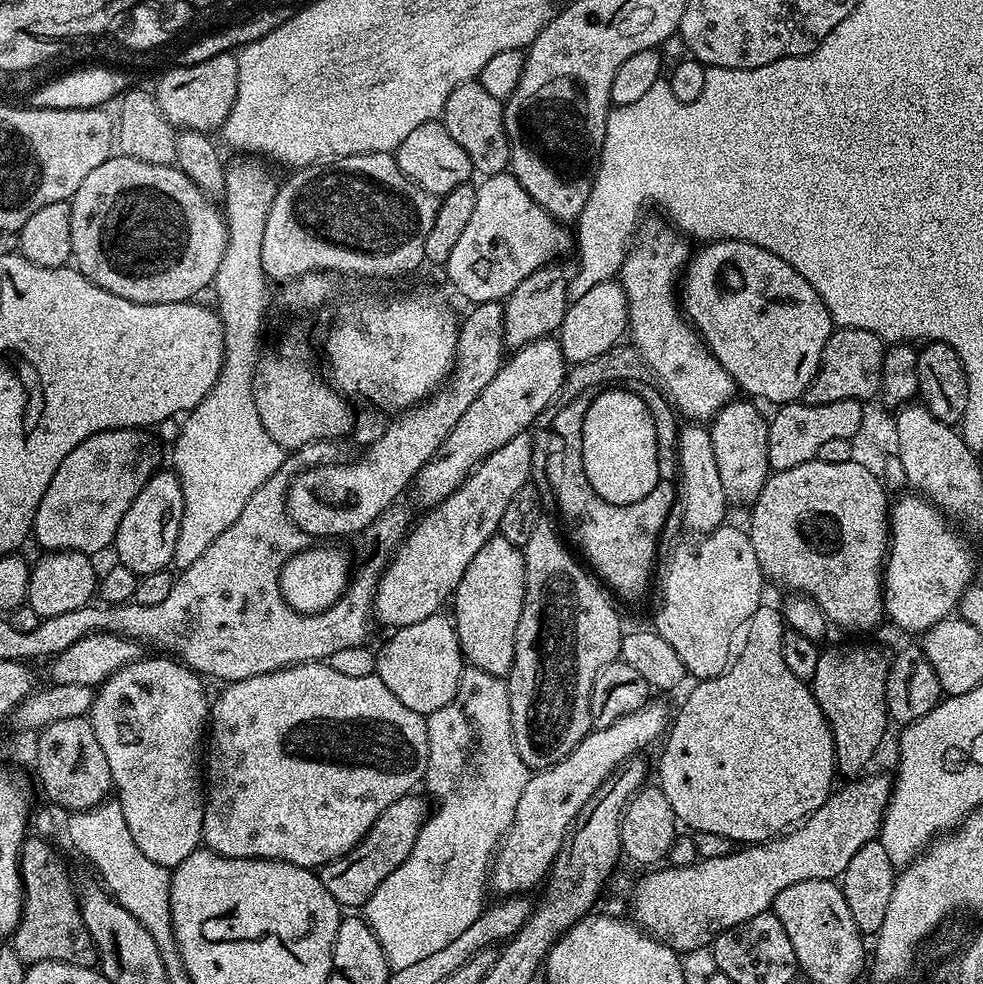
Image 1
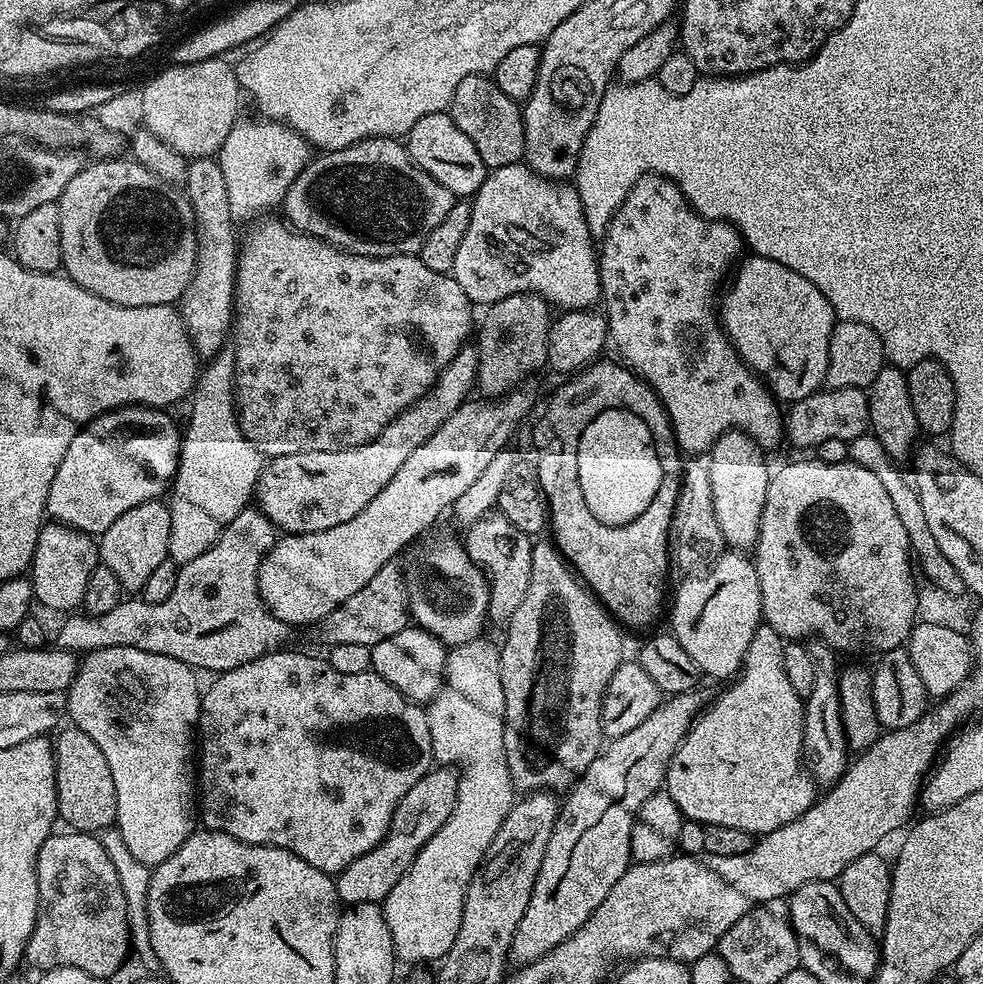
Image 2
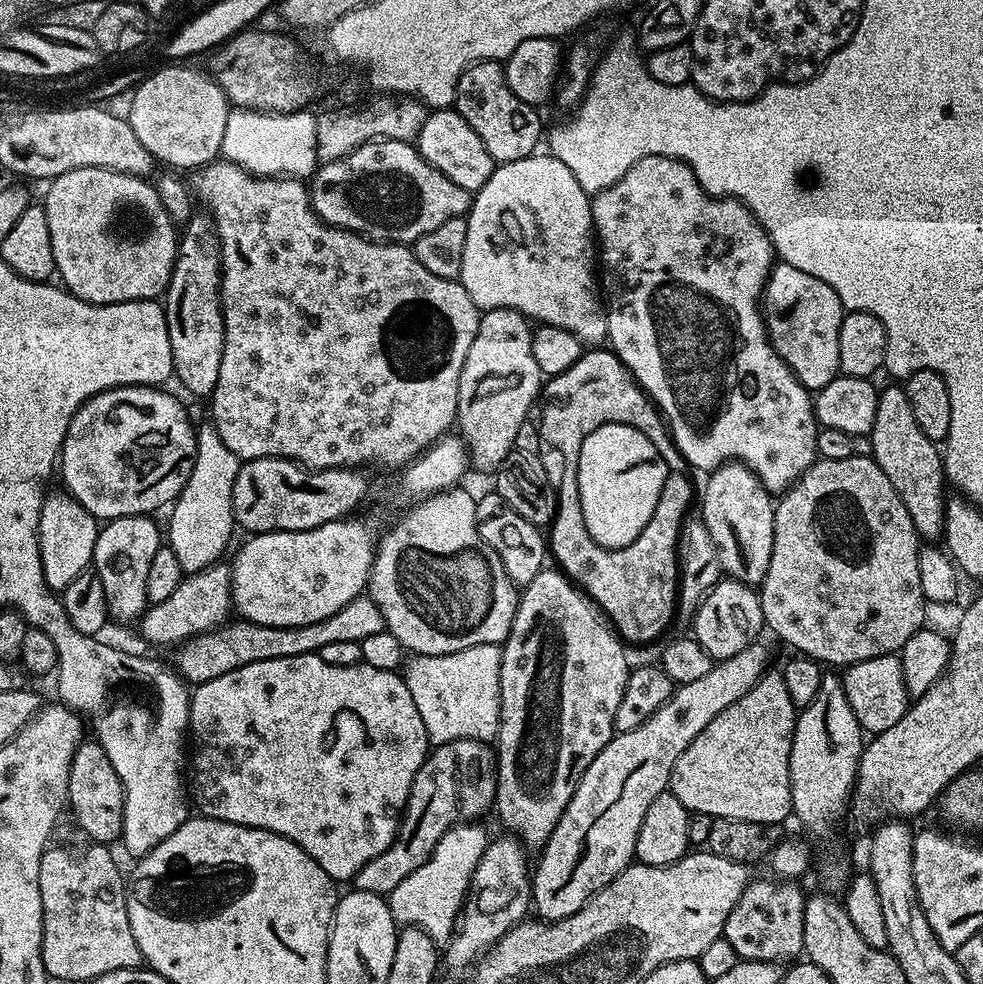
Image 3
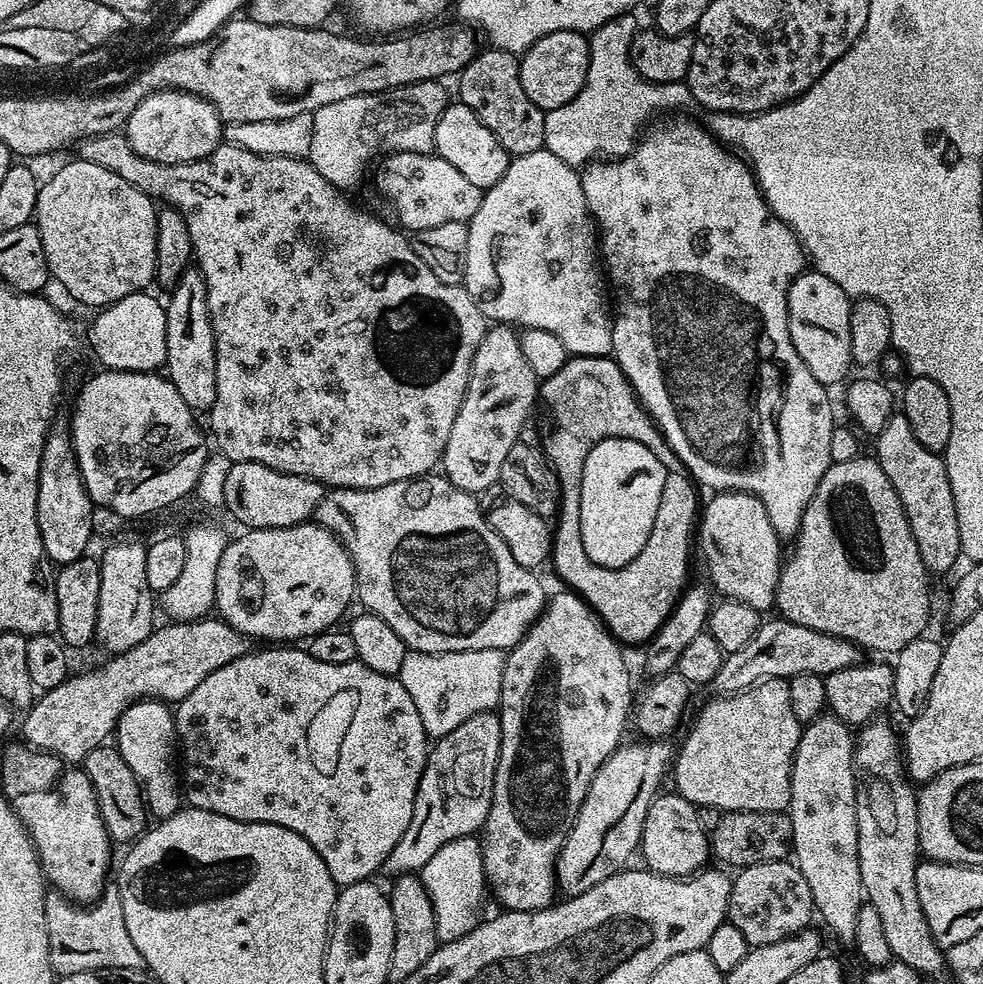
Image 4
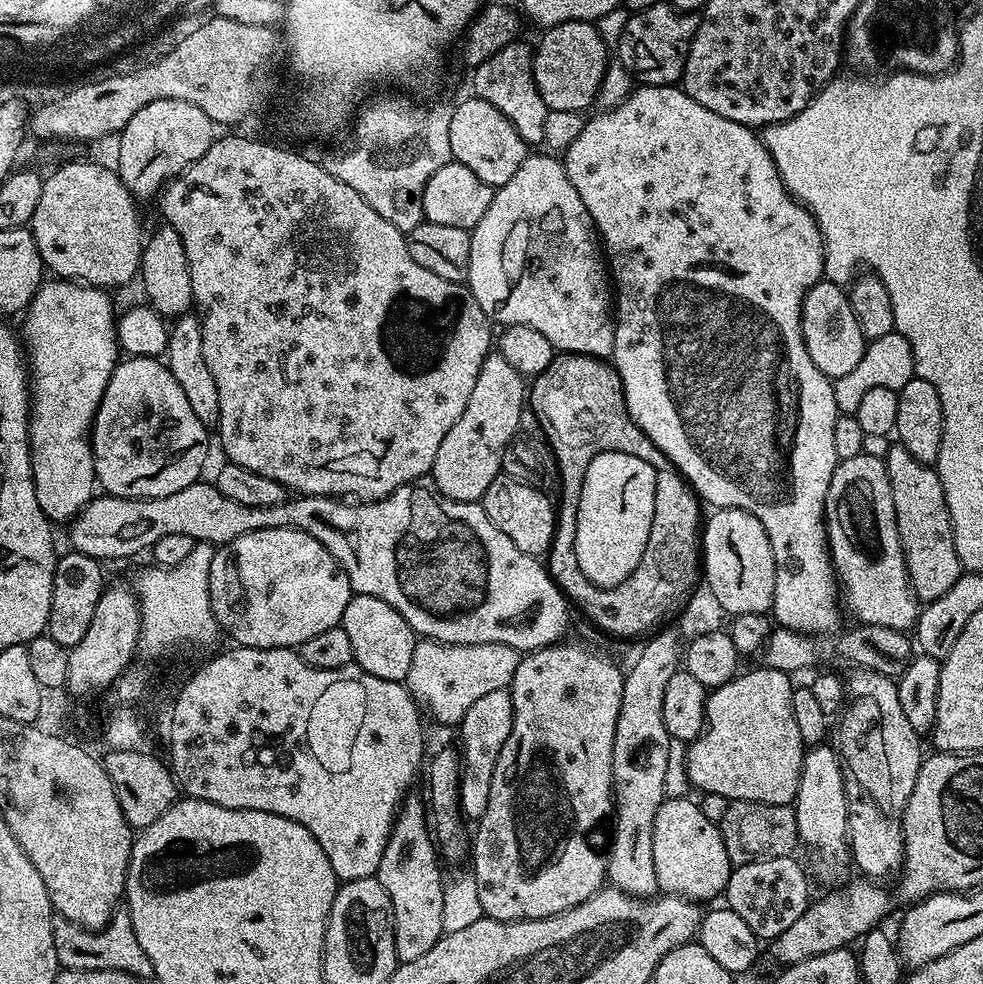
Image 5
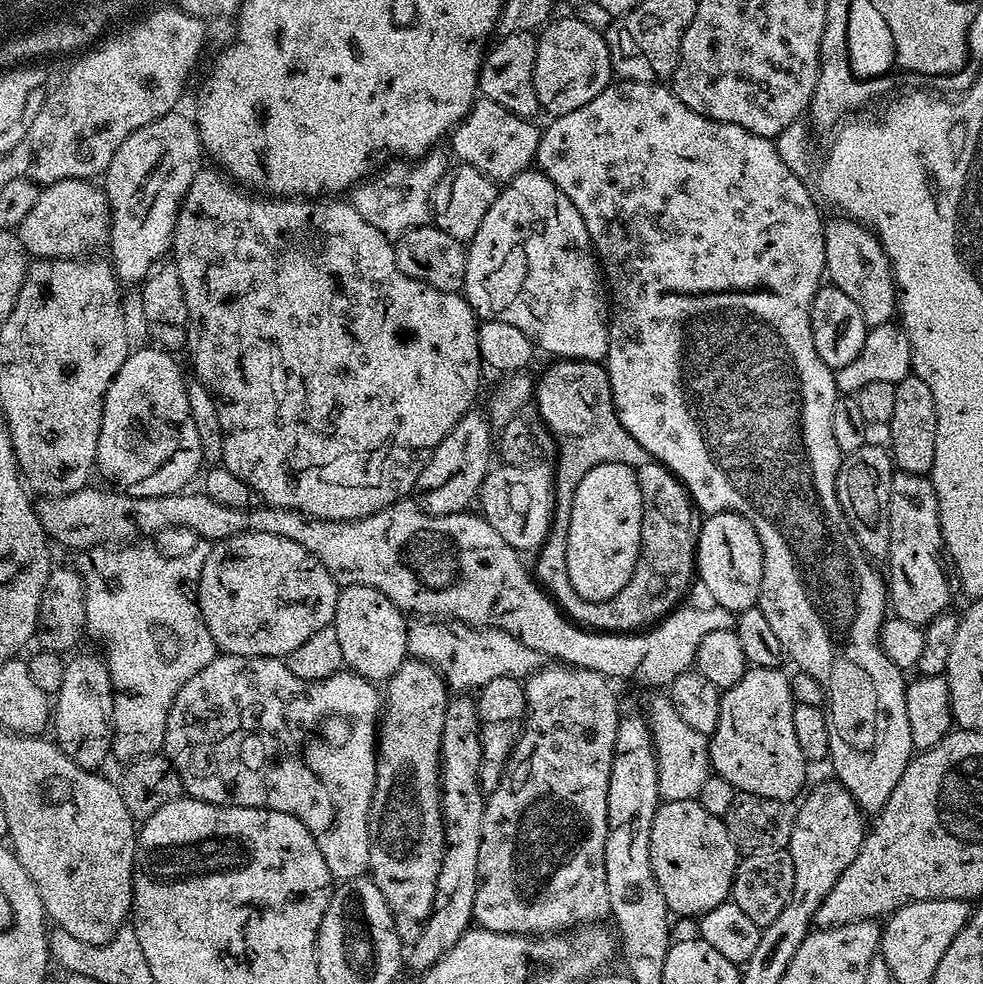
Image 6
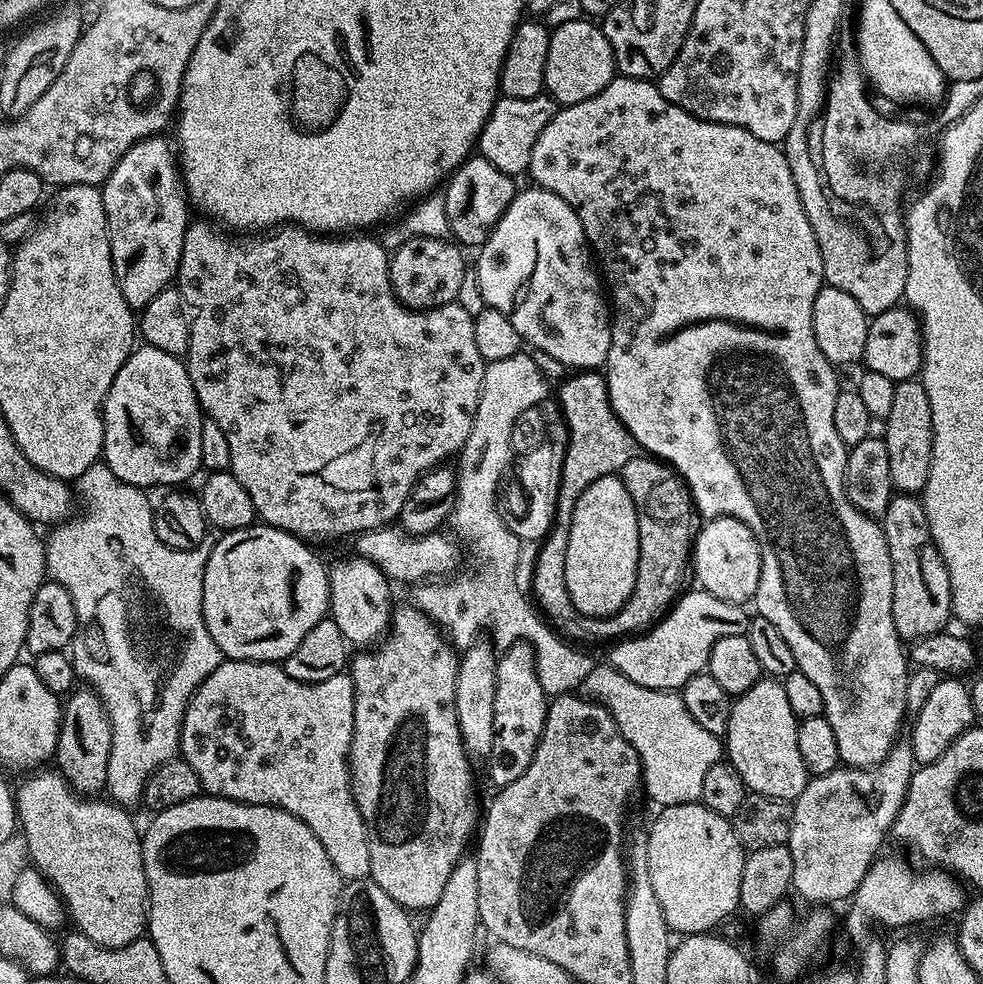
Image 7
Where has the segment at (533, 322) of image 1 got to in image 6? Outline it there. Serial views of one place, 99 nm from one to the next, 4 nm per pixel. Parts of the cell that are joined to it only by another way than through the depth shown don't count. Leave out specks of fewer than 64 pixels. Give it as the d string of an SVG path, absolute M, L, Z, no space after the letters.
M479 410L468 412L457 422L454 430L442 438L442 442L432 451L422 474L418 474L414 496L421 509L430 516L465 511L471 505L468 503L479 497L482 482L493 463L492 456L494 460L494 429L487 415Z

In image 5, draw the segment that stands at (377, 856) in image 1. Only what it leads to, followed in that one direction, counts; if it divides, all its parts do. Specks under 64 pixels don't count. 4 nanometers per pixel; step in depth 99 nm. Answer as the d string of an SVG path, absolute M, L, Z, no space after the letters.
M508 688L493 690L491 694L478 698L466 710L466 714L460 719L458 731L460 731L460 811L469 821L479 821L482 814L486 814L486 802L490 802L490 782L494 779L494 766L498 762L498 754L502 754L502 746L506 746L506 738L510 738L510 726L514 722L514 702L512 693Z

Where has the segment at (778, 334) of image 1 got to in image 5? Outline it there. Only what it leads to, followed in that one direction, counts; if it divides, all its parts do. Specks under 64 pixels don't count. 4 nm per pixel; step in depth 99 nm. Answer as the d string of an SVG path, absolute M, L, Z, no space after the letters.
M827 278L815 284L804 299L800 325L806 350L810 358L814 358L814 366L818 366L824 376L835 378L850 374L850 370L854 370L854 366L862 362L866 347L862 326L858 326L858 318L854 318L849 293L841 285L833 284Z

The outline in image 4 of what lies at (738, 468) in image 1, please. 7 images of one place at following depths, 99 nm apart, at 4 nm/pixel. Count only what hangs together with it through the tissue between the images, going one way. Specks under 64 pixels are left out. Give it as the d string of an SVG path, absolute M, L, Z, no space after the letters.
M722 492L711 498L705 508L703 505L698 520L698 544L704 547L704 560L712 575L711 587L719 595L721 592L721 597L767 613L767 608L771 609L776 602L782 567L782 541L774 526L770 526L770 514L766 514L766 506L758 498L745 492Z

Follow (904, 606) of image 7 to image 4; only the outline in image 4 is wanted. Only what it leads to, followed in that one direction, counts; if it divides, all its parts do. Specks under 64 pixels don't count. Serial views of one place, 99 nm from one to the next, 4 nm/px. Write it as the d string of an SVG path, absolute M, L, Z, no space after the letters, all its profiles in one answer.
M894 414L888 419L886 426L882 426L882 430L874 437L874 444L874 458L882 466L882 474L890 478L890 486L894 486L902 502L906 522L910 522L910 534L914 534L914 542L918 542L918 554L922 554L922 562L932 574L950 571L956 559L961 559L962 553L958 514L954 510L954 494L950 490L950 478L946 474L943 455L926 450L926 446L918 442L910 422L906 422L903 414Z

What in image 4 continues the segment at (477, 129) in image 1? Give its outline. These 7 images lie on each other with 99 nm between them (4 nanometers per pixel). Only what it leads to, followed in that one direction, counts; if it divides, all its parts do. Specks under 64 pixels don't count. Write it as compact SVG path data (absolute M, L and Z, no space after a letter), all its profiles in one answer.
M491 46L477 51L465 68L458 73L460 80L459 103L470 106L474 114L492 131L508 151L509 157L530 154L544 147L544 112L530 98L526 98L526 90L522 90L520 77L520 61L517 53L507 52Z

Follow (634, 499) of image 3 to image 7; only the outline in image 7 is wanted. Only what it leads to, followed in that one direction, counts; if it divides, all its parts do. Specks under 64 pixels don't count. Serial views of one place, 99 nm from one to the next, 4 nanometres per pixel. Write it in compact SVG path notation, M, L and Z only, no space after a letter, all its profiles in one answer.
M616 474L590 482L590 486L582 490L582 498L576 500L570 522L570 542L566 542L564 577L570 602L574 602L576 609L584 616L612 616L620 611L620 607L630 598L636 585L639 557L638 514L630 498L630 490L626 490L626 486Z

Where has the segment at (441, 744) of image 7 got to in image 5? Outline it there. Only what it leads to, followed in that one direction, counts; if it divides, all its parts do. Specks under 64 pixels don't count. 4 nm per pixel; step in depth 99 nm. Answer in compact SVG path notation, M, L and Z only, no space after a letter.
M411 796L401 803L393 819L386 848L382 850L382 862L375 875L390 898L394 950L400 964L422 958L422 954L426 954L426 950L434 947L445 935L442 922L445 877L440 876L440 868L436 865L438 848L430 831L430 816L425 801L423 804L418 797Z

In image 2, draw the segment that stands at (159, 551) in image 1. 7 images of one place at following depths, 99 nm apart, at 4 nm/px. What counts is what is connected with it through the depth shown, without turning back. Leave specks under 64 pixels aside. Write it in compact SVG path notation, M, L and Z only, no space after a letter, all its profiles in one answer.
M163 499L142 502L134 510L126 510L99 537L98 551L100 563L107 566L118 578L121 589L128 594L139 593L146 586L146 578L162 562L169 559L170 546L170 510Z

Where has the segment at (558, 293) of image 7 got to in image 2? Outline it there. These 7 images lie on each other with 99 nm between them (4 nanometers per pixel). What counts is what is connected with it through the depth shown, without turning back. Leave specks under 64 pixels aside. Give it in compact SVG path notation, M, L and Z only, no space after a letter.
M521 162L491 169L488 177L482 182L482 186L476 191L471 205L470 227L466 230L466 238L462 238L462 246L458 246L458 256L454 258L454 266L451 270L451 275L456 277L458 286L462 286L462 290L466 293L469 300L477 305L491 306L502 298L510 298L510 294L535 292L537 296L547 300L549 305L556 307L557 304L560 310L592 310L601 303L598 248L594 243L592 231L586 226L586 214L582 210L582 202L578 198L575 187L569 186L564 182L547 180L545 176L539 176L527 164Z

